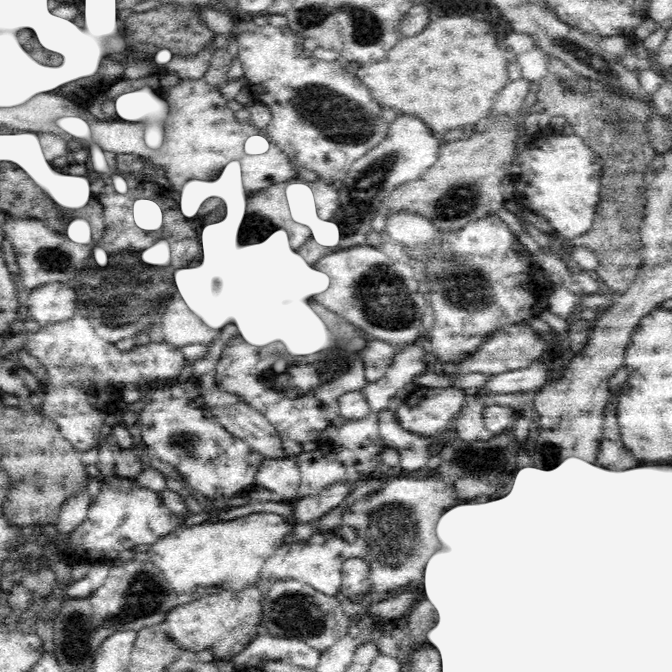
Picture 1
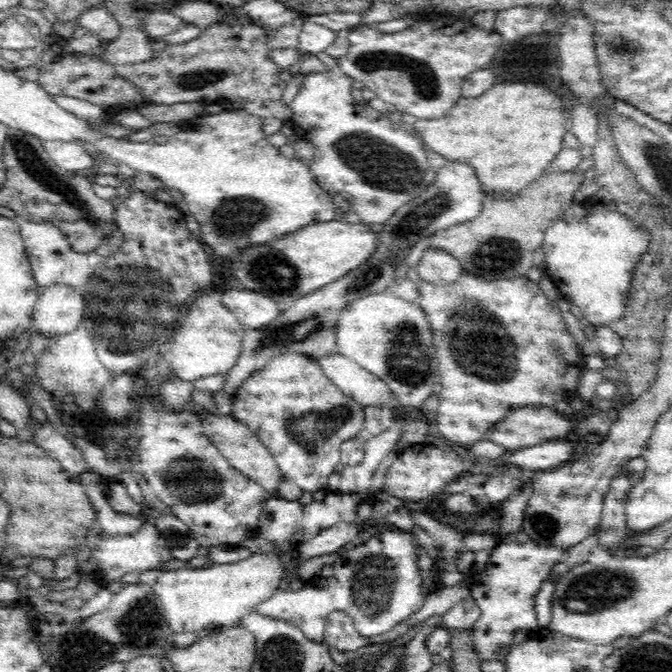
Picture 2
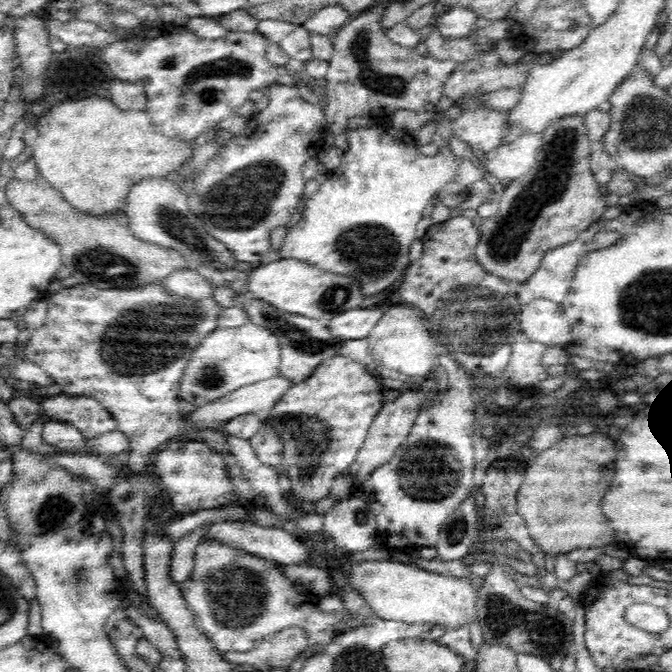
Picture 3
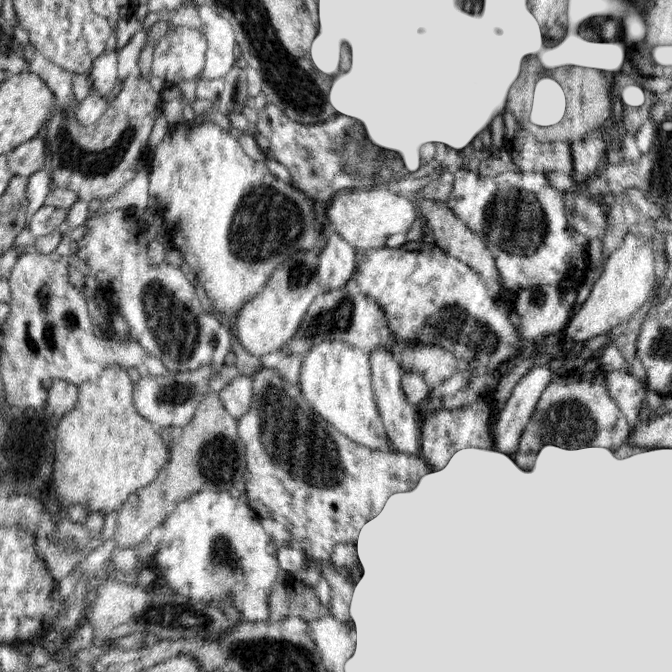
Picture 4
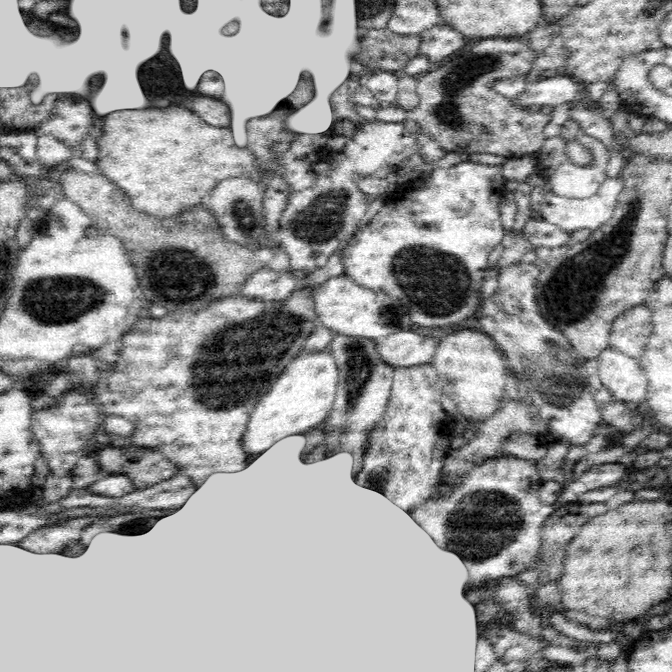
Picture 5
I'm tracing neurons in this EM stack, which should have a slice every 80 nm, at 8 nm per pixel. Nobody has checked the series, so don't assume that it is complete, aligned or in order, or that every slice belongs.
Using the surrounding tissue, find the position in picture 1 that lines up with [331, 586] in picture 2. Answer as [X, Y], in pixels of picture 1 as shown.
[342, 536]

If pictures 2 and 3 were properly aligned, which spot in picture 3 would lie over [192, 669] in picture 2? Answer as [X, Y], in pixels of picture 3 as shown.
[454, 669]

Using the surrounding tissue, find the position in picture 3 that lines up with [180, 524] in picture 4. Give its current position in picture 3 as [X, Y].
[17, 231]

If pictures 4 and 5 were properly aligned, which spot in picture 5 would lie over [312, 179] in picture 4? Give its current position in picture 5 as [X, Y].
[490, 312]

